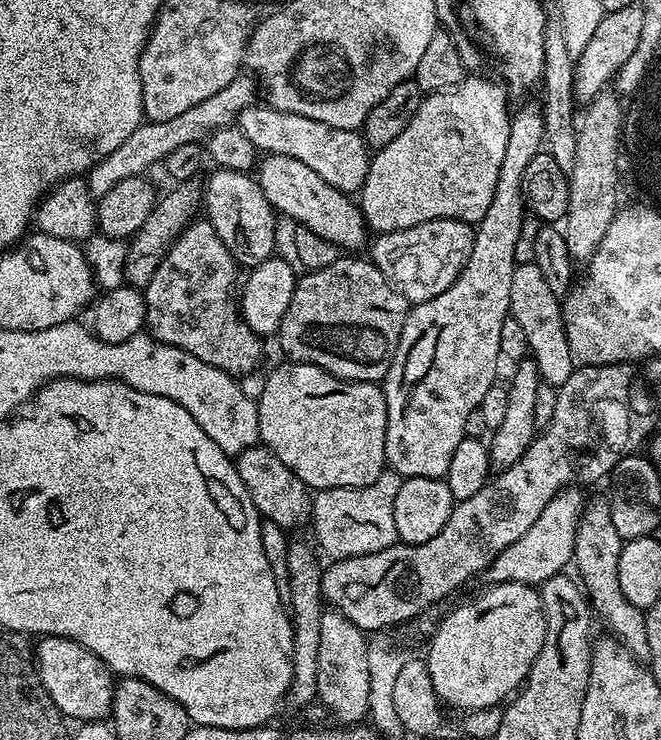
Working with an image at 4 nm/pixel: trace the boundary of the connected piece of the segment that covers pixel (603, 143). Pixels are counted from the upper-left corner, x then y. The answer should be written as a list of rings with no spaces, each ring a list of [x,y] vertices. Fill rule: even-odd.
[[[612,90],[599,92],[587,101],[588,108],[578,120],[576,129],[577,158],[574,170],[568,175],[570,202],[568,215],[562,224],[566,238],[566,250],[577,265],[587,265],[589,258],[598,250],[598,242],[606,238],[610,222],[616,217],[620,200],[620,156],[622,158],[622,133],[624,130],[625,105],[620,105]]]

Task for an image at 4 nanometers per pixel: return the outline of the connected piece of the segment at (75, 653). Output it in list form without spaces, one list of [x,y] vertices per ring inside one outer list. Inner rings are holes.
[[[45,636],[39,643],[34,648],[36,675],[61,716],[75,722],[107,721],[116,694],[114,673],[90,650],[64,636]]]

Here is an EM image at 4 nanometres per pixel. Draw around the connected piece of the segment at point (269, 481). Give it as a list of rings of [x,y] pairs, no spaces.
[[[263,446],[248,448],[235,457],[238,478],[250,494],[250,502],[260,511],[264,520],[274,522],[279,528],[293,530],[299,524],[307,525],[310,520],[310,489],[280,461],[270,449]]]

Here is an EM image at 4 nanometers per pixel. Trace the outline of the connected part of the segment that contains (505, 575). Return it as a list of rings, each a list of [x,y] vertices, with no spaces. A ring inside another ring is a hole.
[[[576,486],[562,488],[550,502],[546,502],[546,510],[538,514],[534,526],[530,526],[530,530],[526,530],[526,534],[522,534],[518,542],[506,546],[506,550],[502,550],[498,558],[494,558],[486,573],[487,583],[494,585],[518,582],[539,586],[550,578],[561,575],[567,569],[564,567],[567,564],[569,567],[574,560],[574,538],[586,503],[586,497],[580,492],[583,491]]]

